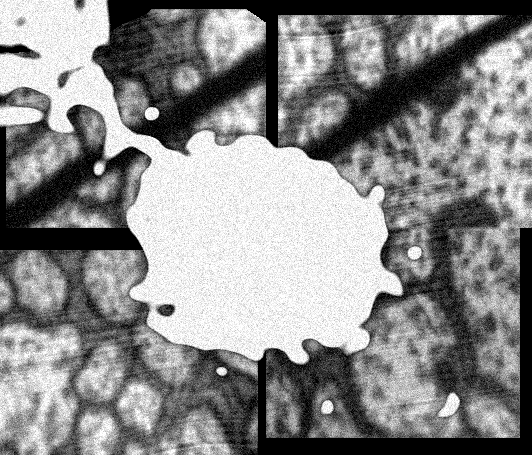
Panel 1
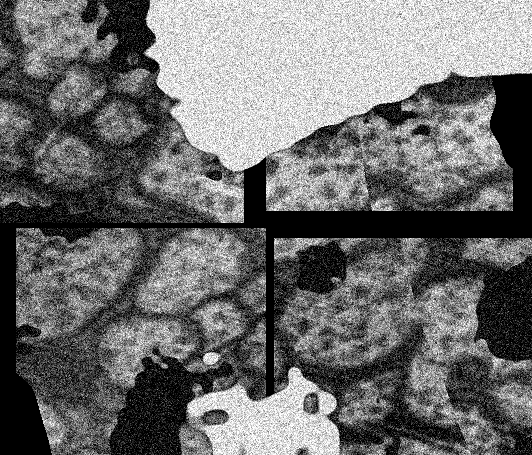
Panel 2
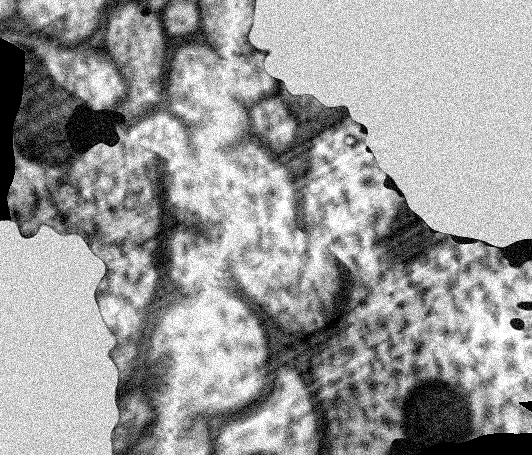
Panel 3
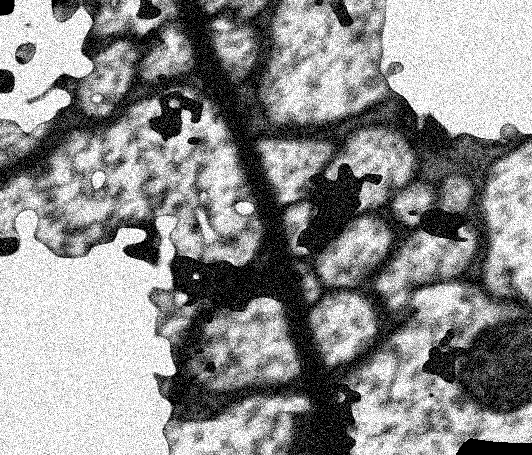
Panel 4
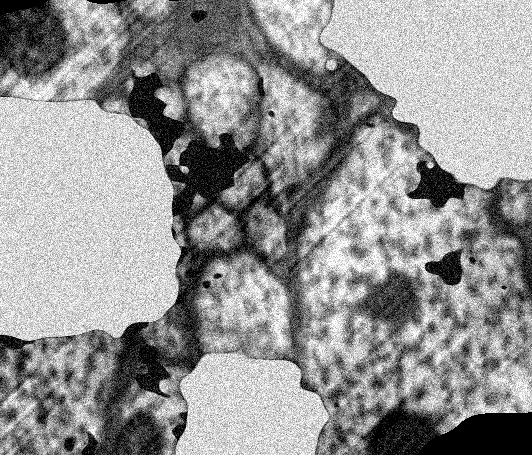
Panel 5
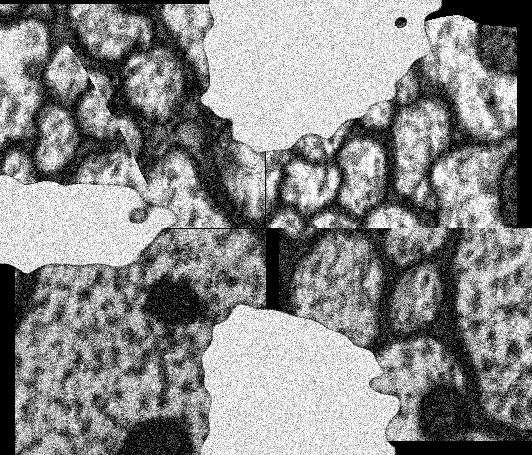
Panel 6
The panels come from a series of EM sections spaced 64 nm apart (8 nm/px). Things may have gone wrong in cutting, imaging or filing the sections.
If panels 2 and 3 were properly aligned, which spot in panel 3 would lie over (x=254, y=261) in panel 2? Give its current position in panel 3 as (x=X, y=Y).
(x=305, y=119)

